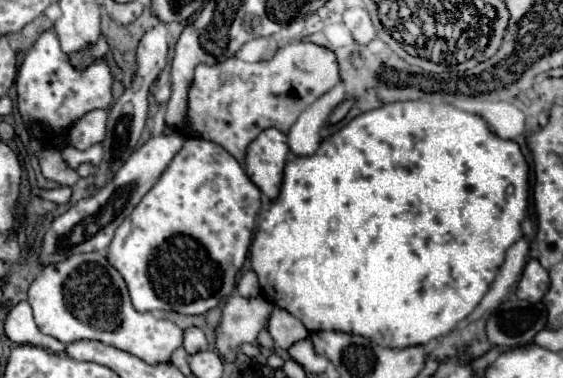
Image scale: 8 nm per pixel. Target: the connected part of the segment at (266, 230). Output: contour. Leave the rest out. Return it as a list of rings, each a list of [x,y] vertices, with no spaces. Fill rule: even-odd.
[[[419,100],[393,102],[389,106],[369,110],[325,138],[313,156],[291,156],[287,160],[283,188],[277,200],[273,200],[269,208],[263,210],[257,218],[257,232],[249,250],[251,268],[257,274],[265,296],[275,306],[281,306],[299,318],[311,332],[339,330],[359,334],[385,348],[409,348],[427,344],[433,338],[449,334],[473,312],[497,276],[505,260],[505,252],[521,238],[521,222],[527,208],[527,172],[529,168],[519,150],[519,144],[513,140],[497,138],[477,114],[463,112],[445,104],[433,106]]]

